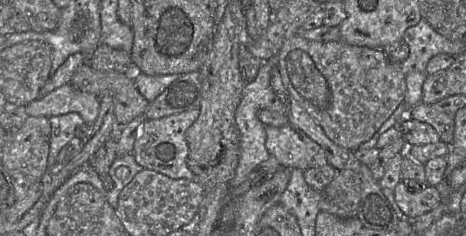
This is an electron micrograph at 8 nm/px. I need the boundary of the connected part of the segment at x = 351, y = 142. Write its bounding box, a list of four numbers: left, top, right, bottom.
[275,34,407,151]

